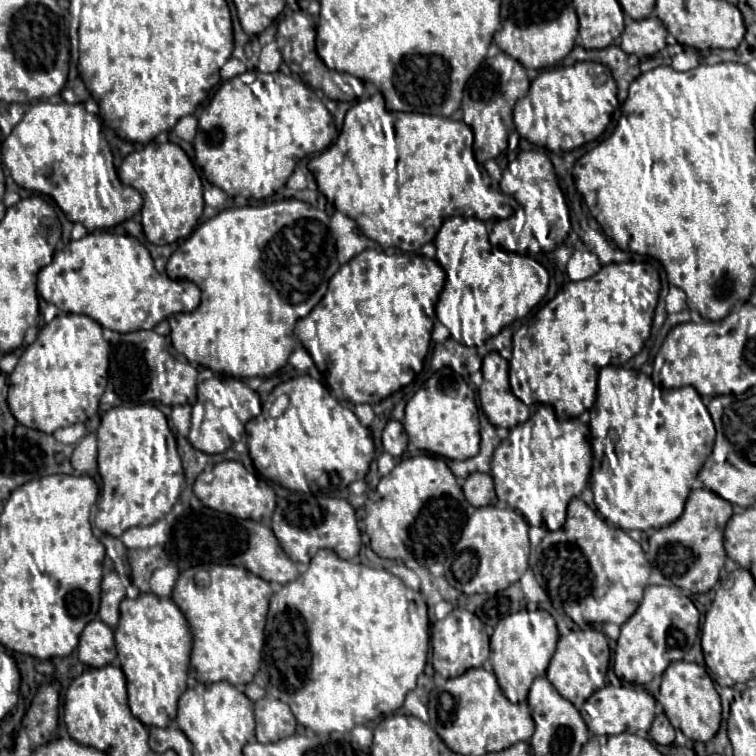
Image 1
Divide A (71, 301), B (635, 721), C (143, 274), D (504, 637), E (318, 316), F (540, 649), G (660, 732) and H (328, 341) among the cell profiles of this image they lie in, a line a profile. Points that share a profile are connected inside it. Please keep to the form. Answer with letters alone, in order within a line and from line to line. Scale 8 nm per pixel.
A C
B
D F
E H
G

